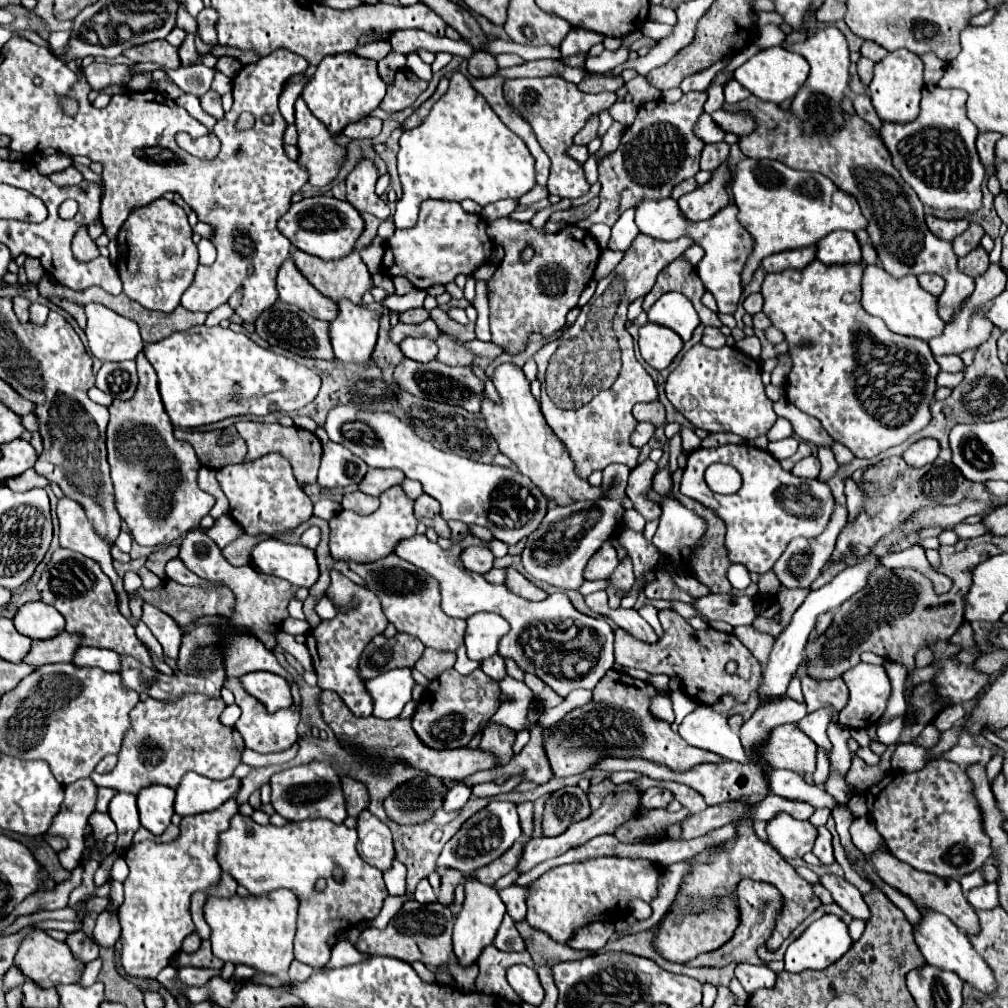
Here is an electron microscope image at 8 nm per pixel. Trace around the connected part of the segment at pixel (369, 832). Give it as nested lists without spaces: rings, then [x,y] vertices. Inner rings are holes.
[[[364,808],[358,816],[356,832],[360,838],[360,856],[380,868],[386,870],[392,866],[392,856],[394,856],[394,846],[392,846],[392,834],[386,824],[382,824],[368,808]]]

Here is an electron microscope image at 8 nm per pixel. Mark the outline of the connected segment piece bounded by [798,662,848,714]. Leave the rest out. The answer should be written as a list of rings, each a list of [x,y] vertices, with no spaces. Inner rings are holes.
[[[808,662],[800,664],[798,676],[802,682],[802,692],[804,700],[808,704],[808,712],[814,712],[826,704],[834,706],[836,714],[846,706],[848,702],[848,686],[844,686],[842,678],[832,678],[832,680],[818,680],[806,674],[808,672]]]

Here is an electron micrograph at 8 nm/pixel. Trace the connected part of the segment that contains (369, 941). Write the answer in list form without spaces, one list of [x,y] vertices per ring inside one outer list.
[[[416,900],[404,902],[400,912],[388,922],[384,930],[378,928],[366,928],[360,938],[356,948],[374,956],[390,956],[390,958],[400,958],[408,964],[412,962],[422,962],[428,970],[448,970],[460,992],[472,992],[474,990],[474,980],[478,976],[478,964],[472,962],[472,966],[456,966],[456,954],[452,954],[452,924],[454,924],[454,914],[452,906],[444,906],[438,900],[430,904],[420,904]]]

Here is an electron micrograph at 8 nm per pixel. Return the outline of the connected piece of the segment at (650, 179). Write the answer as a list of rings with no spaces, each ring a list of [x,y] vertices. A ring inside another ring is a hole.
[[[708,90],[704,92],[688,92],[680,102],[668,104],[664,100],[646,102],[638,108],[638,116],[632,126],[628,126],[622,134],[620,146],[616,152],[608,154],[600,160],[598,180],[602,184],[600,190],[600,206],[598,210],[578,222],[582,228],[590,228],[596,222],[614,226],[618,216],[636,206],[640,200],[662,200],[672,196],[676,184],[692,178],[700,168],[700,152],[704,148],[704,140],[694,134],[694,124],[704,114],[704,104],[708,100]]]

